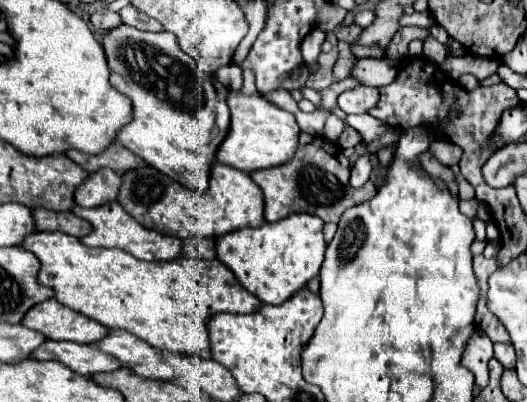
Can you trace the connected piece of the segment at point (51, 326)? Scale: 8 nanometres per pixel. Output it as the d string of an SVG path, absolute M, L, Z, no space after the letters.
M55 299L37 303L31 311L27 311L21 325L35 329L43 333L47 339L55 339L55 341L93 343L107 335L107 329L103 325L91 321L85 315L75 313L73 309L67 309Z

